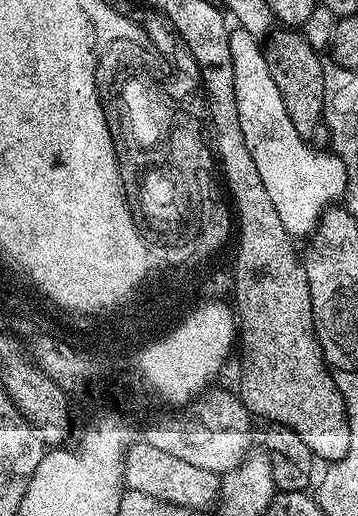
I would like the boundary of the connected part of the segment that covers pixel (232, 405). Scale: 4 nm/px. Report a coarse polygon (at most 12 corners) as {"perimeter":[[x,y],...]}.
{"perimeter":[[211,386],[146,443],[200,470],[247,459],[253,417],[234,391]]}

